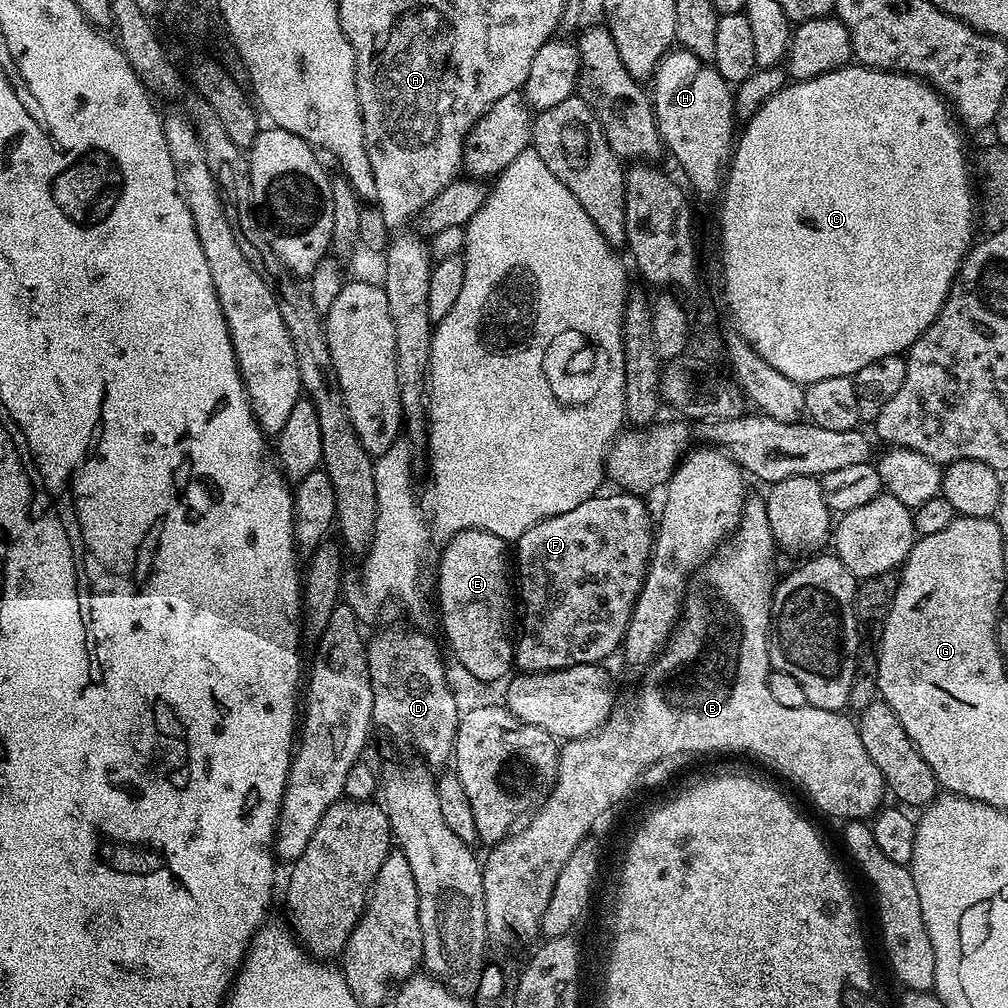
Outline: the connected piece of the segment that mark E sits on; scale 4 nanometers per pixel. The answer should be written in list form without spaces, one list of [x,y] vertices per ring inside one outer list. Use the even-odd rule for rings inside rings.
[[[477,528],[462,530],[451,536],[438,556],[440,577],[436,580],[436,596],[440,599],[440,624],[444,627],[448,648],[458,662],[482,680],[503,681],[514,668],[514,640],[512,636],[508,637],[512,632],[514,584],[511,579],[508,581],[508,562],[510,566],[509,545],[498,538],[498,534]]]

